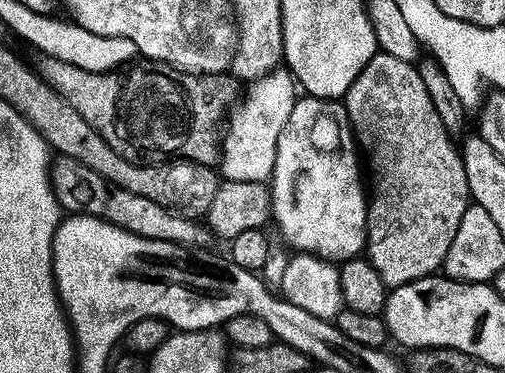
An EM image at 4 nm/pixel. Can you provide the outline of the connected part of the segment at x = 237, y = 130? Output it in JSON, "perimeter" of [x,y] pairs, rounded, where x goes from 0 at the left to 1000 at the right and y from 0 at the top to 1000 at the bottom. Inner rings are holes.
{"perimeter":[[[549,180],[521,206],[509,206],[489,236],[491,252],[473,263],[471,279],[450,316],[440,357],[432,453],[453,485],[529,488],[547,434],[550,362],[558,362],[558,340],[566,340],[566,319],[574,319],[574,298],[582,298],[582,276],[590,268],[590,228],[568,182]],[[523,249],[562,249],[562,260],[550,263],[547,282],[537,282],[523,263]]]}

